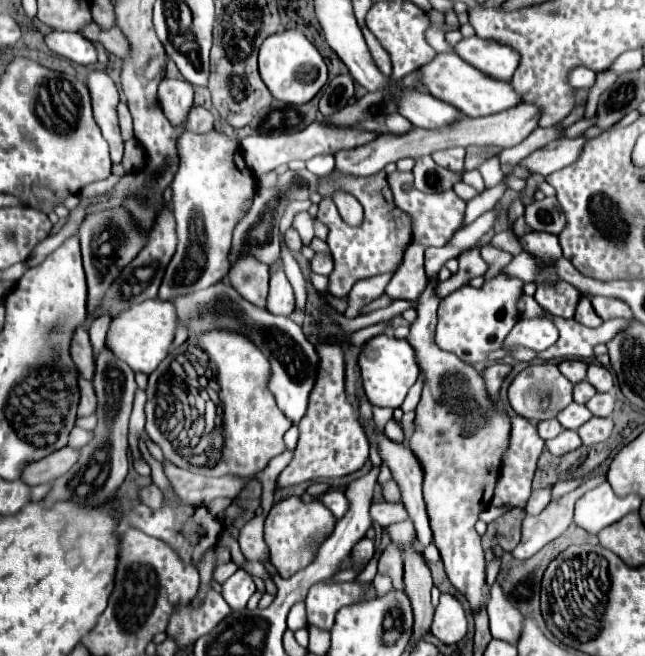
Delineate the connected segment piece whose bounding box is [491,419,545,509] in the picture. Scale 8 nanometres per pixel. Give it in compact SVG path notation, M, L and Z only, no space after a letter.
M511 419L511 439L509 439L509 447L503 455L503 463L501 463L501 471L499 471L499 479L495 485L495 495L491 505L495 507L521 507L525 509L529 497L531 497L531 481L533 481L533 473L535 473L535 465L537 459L541 455L545 447L545 441L539 437L537 427L531 421L521 421L521 419Z

